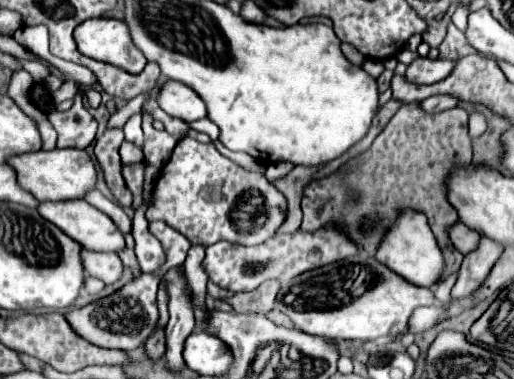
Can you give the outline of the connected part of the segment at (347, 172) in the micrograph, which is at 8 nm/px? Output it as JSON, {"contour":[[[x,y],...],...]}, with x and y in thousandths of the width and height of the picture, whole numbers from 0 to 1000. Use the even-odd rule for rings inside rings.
{"contour":[[[813,272],[782,277],[770,293],[770,303],[755,319],[747,346],[732,361],[732,372],[724,377],[724,388],[716,398],[696,409],[693,420],[681,420],[654,456],[630,467],[630,472],[611,472],[591,493],[591,520],[588,520],[591,583],[588,583],[584,604],[588,609],[615,609],[634,588],[658,588],[665,599],[665,609],[677,615],[677,625],[685,625],[685,636],[693,636],[693,646],[700,646],[700,657],[708,668],[728,673],[739,646],[739,631],[755,609],[755,594],[763,594],[763,583],[770,583],[774,557],[790,551],[790,546],[809,551],[833,573],[833,594],[840,604],[840,615],[848,620],[852,646],[860,657],[868,710],[864,710],[856,741],[864,741],[872,726],[891,715],[895,689],[903,678],[895,662],[887,662],[875,646],[872,620],[868,620],[868,599],[887,588],[891,562],[887,562],[887,551],[879,551],[879,541],[868,525],[864,478],[883,435],[911,435],[914,425],[918,425],[918,367],[911,356],[911,298],[903,288],[883,282],[864,298],[825,303],[825,293],[813,282]],[[677,499],[696,504],[696,530],[677,525]]]}

